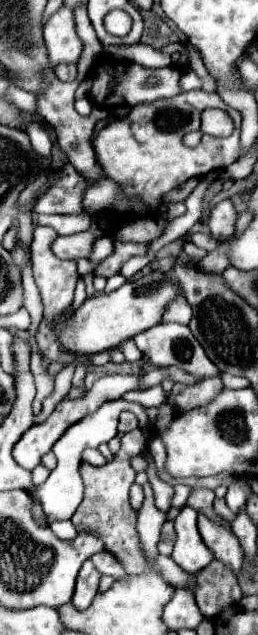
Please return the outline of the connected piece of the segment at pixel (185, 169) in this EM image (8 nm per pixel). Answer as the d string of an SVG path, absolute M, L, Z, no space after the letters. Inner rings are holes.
M203 89L179 93L177 97L157 99L151 103L135 105L127 117L113 119L105 129L95 135L95 151L99 153L99 165L107 169L107 177L117 181L127 195L143 197L150 211L160 207L163 193L175 189L191 177L205 177L211 171L227 169L233 161L239 159L241 113L231 109L217 93L207 93ZM207 107L223 107L229 117L235 121L235 131L229 137L211 137L203 135L197 147L187 147L183 135L189 131L199 131L201 113Z

